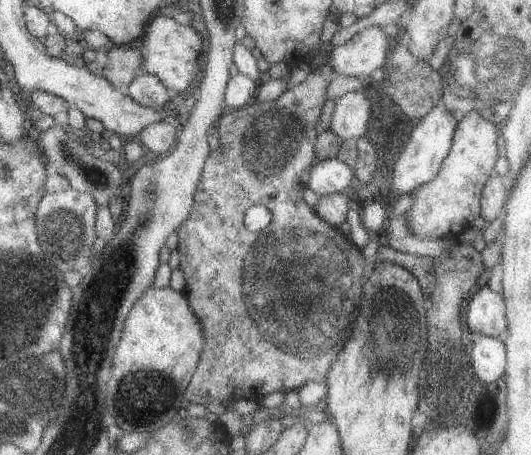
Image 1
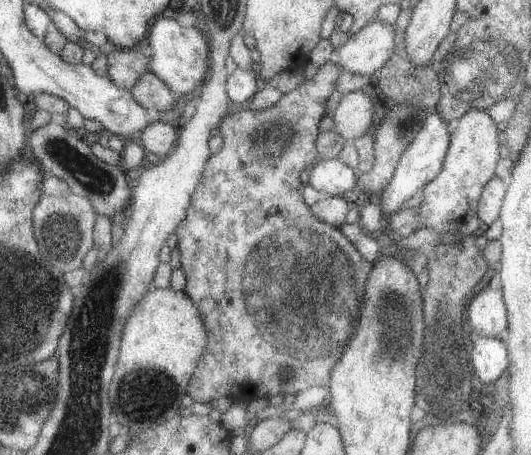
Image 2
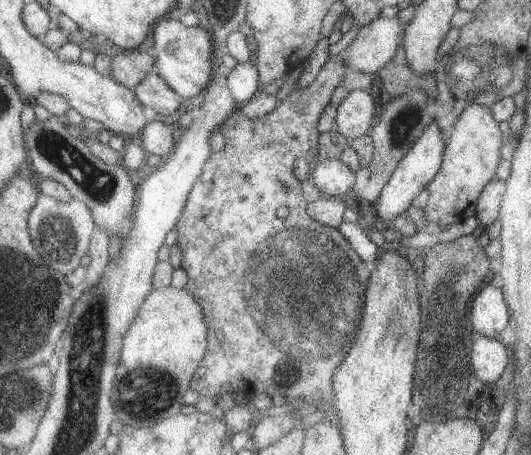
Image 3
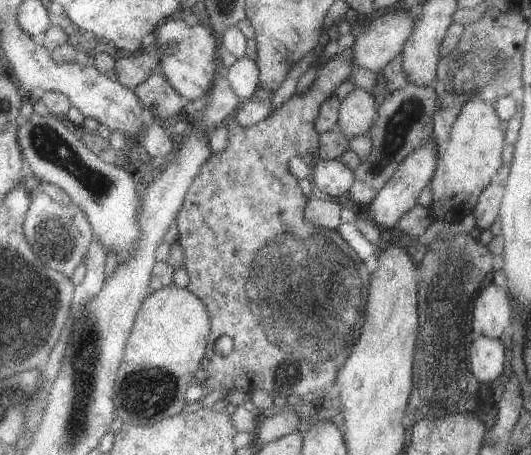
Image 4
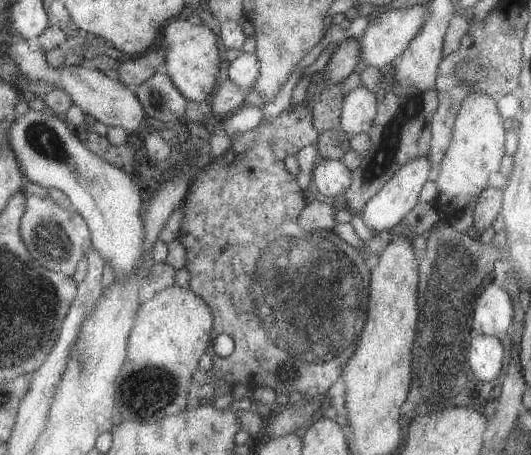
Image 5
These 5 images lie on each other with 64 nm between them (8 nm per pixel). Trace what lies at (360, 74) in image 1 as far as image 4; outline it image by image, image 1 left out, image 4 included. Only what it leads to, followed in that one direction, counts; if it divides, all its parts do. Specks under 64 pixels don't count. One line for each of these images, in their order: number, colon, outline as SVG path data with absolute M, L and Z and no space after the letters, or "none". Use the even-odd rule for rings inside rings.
2: M369 22L353 34L343 46L333 50L331 60L339 70L375 78L377 70L393 56L395 24Z
3: M379 16L373 22L361 26L355 40L345 50L341 50L337 58L343 60L347 70L375 76L395 56L403 42L405 30L407 24L399 22L397 16Z
4: M393 10L393 12L387 12L383 16L377 16L375 20L363 24L361 28L361 34L355 38L353 46L349 50L343 50L341 54L349 56L357 68L365 68L365 70L371 70L375 74L379 74L395 56L401 54L407 38L411 36L413 32L413 26L415 26L415 16L411 14L411 10Z

